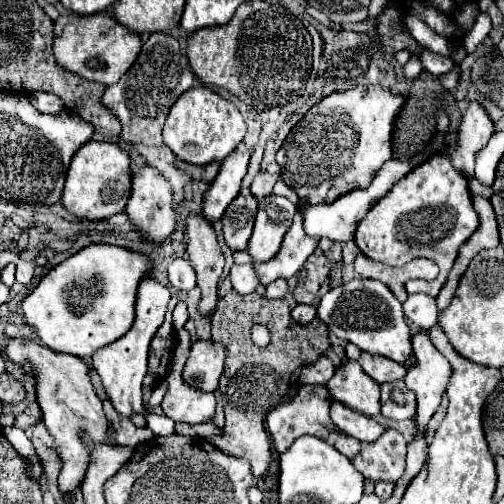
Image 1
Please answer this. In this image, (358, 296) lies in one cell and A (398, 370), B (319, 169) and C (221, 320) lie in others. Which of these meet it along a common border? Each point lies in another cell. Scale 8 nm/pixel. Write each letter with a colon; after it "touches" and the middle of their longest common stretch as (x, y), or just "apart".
A: touches (383, 356)
B: apart
C: touches (324, 323)

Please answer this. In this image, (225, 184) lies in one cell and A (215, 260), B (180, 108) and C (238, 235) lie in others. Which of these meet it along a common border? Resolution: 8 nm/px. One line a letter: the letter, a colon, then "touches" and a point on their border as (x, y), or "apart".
A: touches (205, 218)
B: touches (232, 152)
C: touches (228, 205)

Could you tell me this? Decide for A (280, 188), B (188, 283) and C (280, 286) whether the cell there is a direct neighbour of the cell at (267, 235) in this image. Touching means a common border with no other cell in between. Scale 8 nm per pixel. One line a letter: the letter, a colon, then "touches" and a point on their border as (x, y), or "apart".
A: touches (284, 197)
B: apart
C: apart

